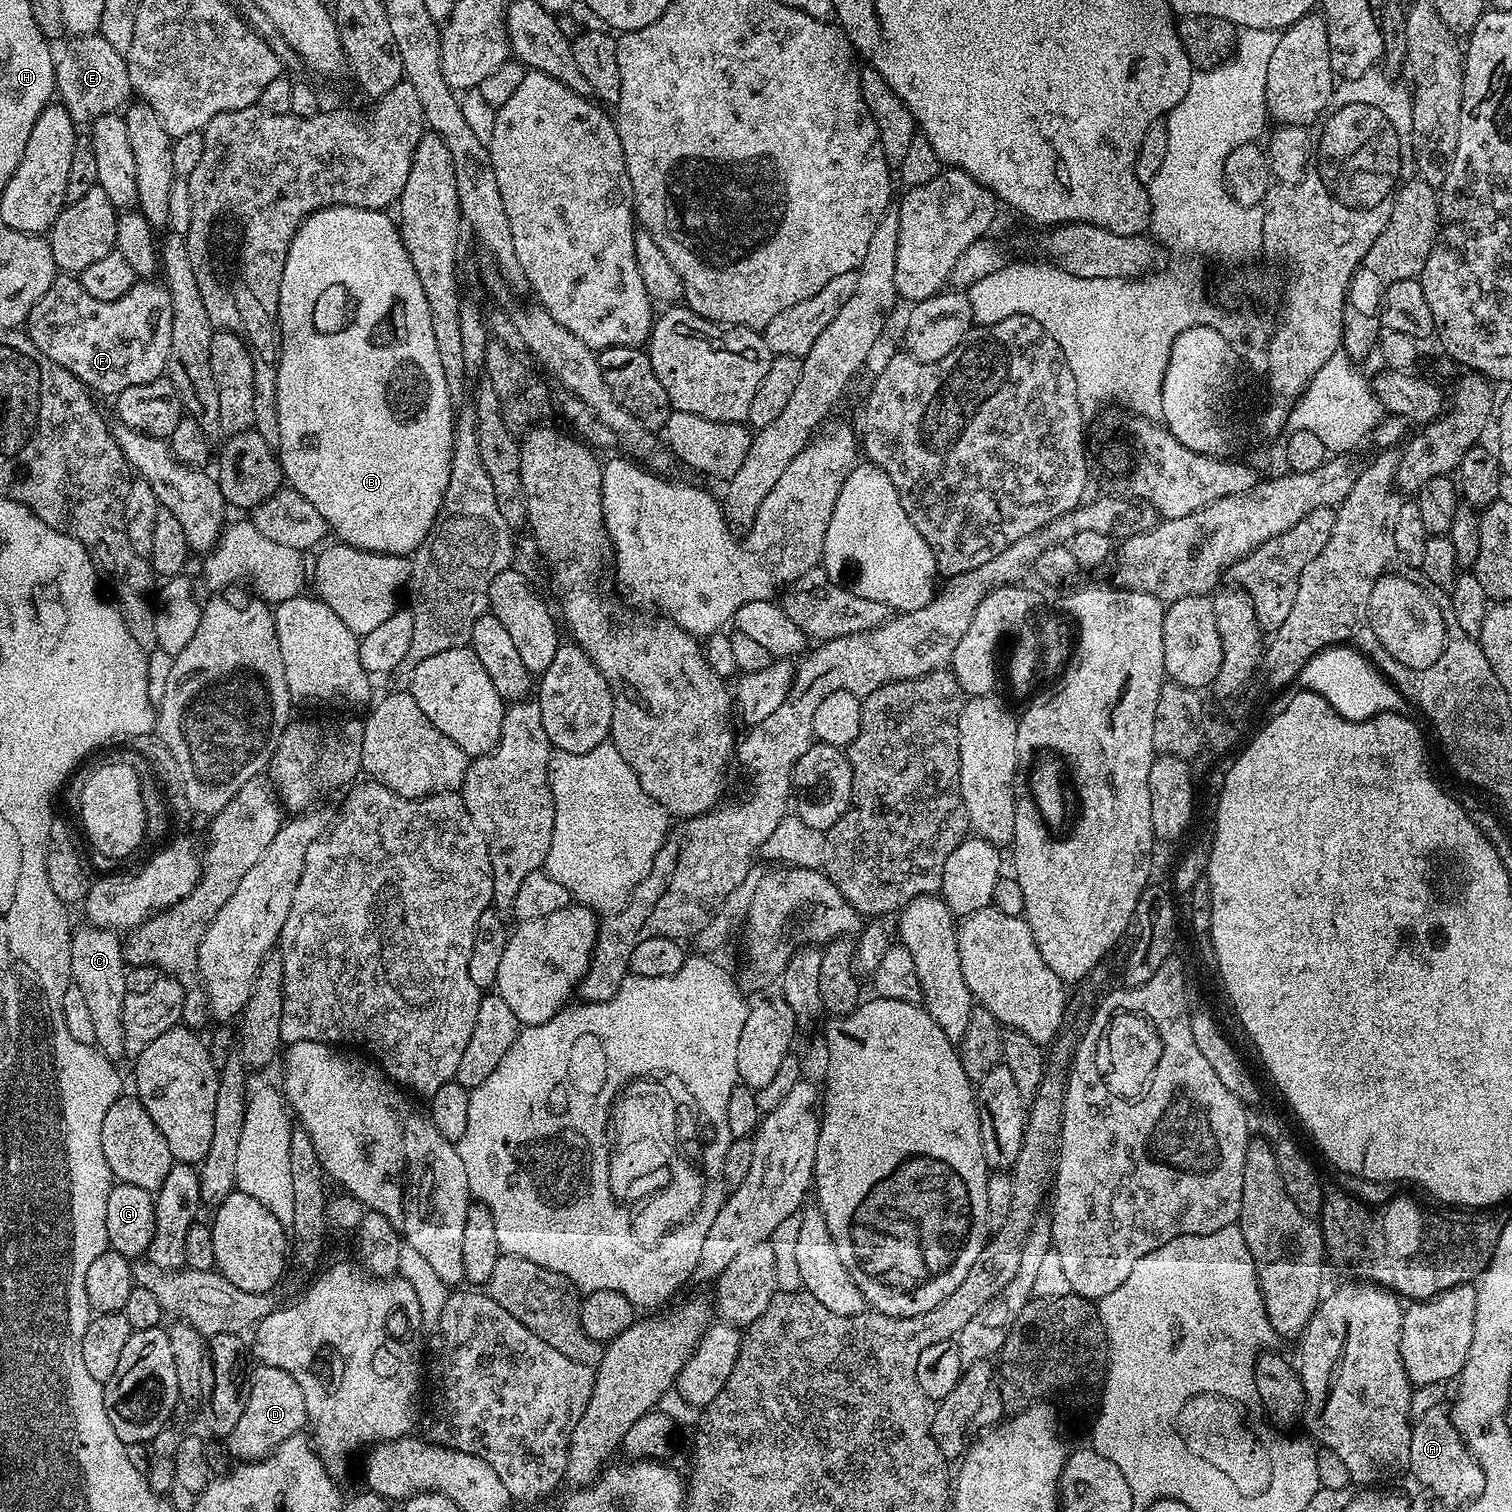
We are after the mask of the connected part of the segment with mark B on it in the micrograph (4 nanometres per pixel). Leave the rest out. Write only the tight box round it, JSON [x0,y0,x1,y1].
[278,204,454,556]

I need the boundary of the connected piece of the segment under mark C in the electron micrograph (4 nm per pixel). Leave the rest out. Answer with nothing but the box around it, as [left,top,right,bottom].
[70,927,128,1062]

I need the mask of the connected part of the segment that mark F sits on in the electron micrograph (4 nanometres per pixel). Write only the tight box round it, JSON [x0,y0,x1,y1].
[26,274,172,398]

